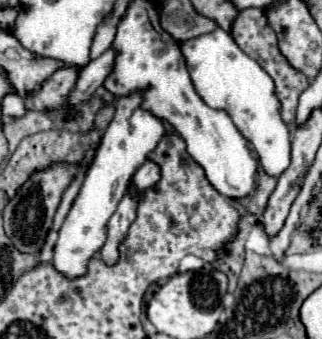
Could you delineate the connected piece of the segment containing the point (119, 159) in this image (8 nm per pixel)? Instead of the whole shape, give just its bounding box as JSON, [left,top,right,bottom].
[54,95,164,279]

